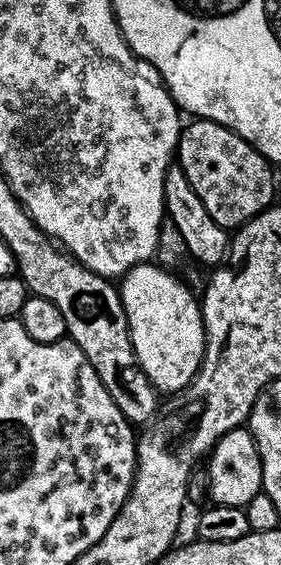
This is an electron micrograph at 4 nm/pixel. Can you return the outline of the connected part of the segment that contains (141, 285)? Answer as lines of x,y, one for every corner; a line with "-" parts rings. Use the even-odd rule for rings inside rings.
147,262
145,264
137,264
131,268
125,276
120,280
120,291
122,294
122,305
126,311
126,320
130,324
130,341
134,347
134,353
138,359
139,366
142,367
142,372
148,379
154,383
155,389
162,394
173,394
179,392
182,388
187,388
190,385
190,379
198,372
198,367
202,365
202,356
206,352
206,325
202,322
202,310
200,307
200,300
197,295
193,296
190,293
190,288
179,278
173,271
159,267
157,263

